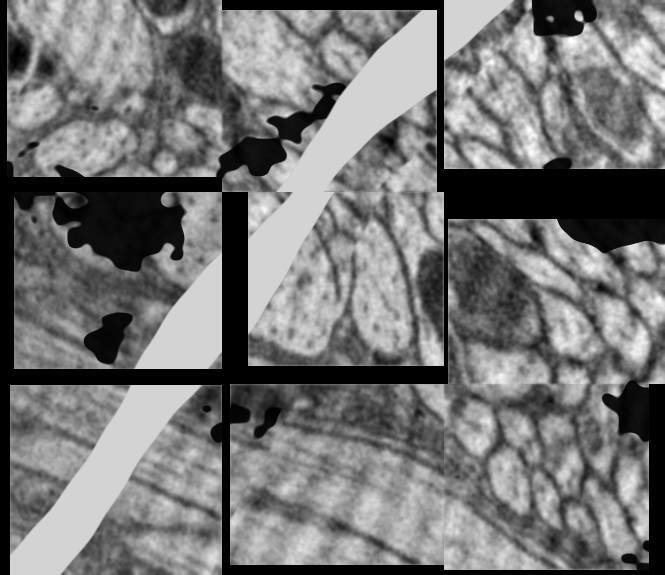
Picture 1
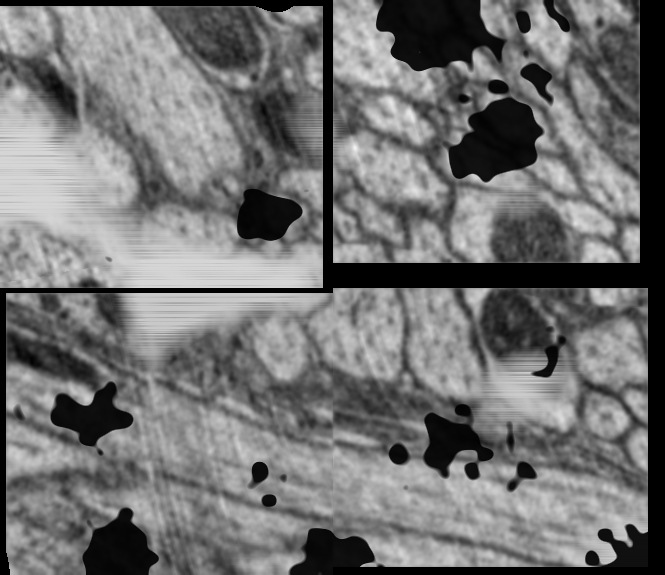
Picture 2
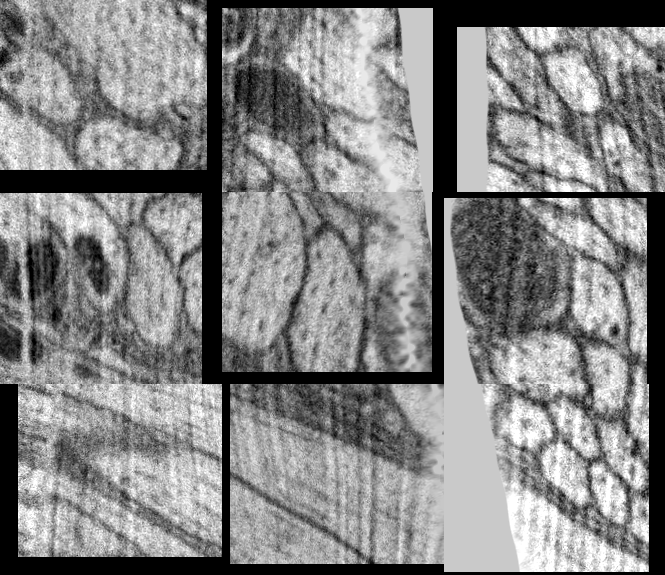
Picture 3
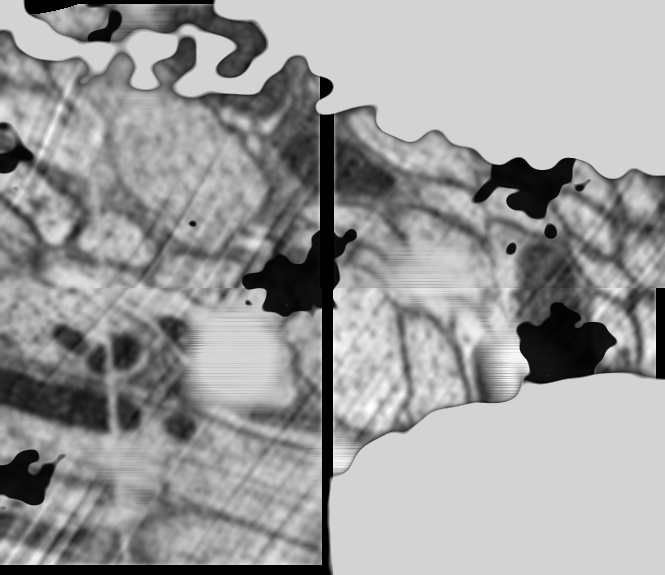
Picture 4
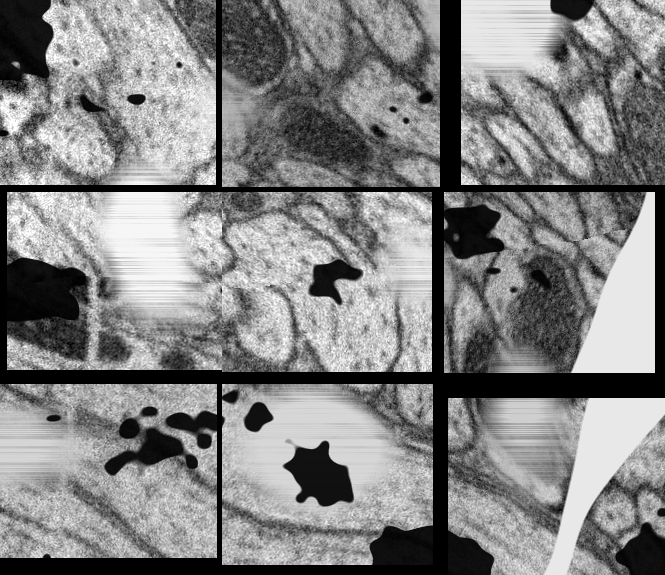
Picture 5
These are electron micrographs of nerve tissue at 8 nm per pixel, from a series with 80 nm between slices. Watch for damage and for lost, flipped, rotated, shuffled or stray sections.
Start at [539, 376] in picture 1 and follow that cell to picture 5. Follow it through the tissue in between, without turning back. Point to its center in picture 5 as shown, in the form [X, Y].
[641, 453]

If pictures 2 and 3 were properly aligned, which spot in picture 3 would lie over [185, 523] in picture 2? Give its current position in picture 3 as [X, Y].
[84, 437]

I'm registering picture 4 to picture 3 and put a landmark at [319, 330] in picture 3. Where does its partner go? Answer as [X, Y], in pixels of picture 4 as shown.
[432, 396]

